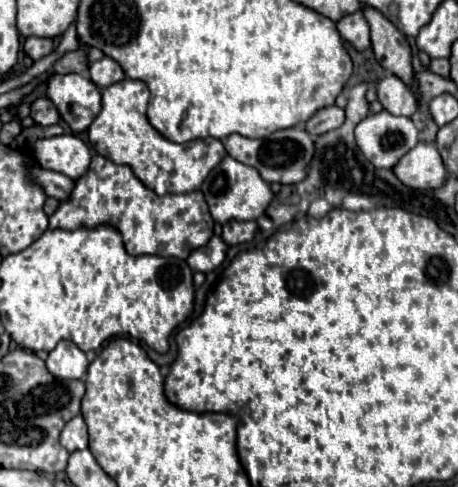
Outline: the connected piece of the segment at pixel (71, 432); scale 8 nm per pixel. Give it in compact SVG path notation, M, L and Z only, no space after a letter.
M78 414L74 416L62 430L60 434L60 444L68 450L68 452L74 452L74 450L84 450L88 448L88 430L86 430L86 422L84 418Z

